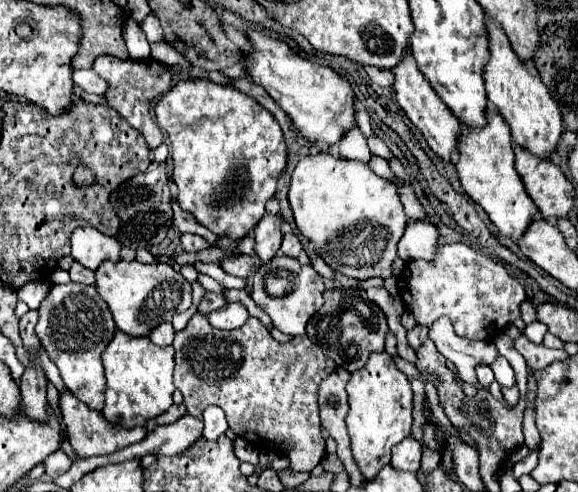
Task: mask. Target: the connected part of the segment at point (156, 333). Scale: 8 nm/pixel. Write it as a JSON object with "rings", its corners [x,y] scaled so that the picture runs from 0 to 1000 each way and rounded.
{"rings":[[[285,654],[282,663],[272,663],[258,687],[272,699],[272,703],[292,703],[299,699],[299,687],[303,687],[303,667],[296,663],[296,654]]]}

